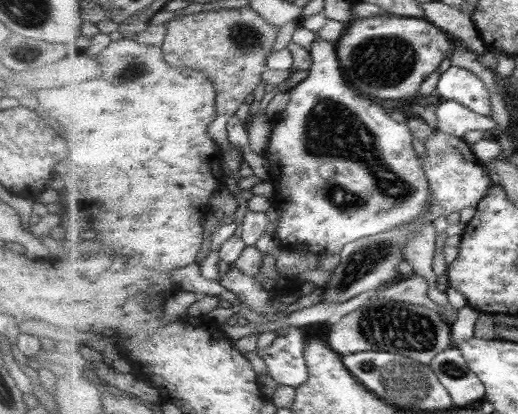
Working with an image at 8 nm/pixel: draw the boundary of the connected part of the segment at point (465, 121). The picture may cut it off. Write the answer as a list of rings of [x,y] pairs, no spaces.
[[[438,100],[438,106],[436,111],[438,125],[434,129],[436,132],[463,138],[468,131],[484,132],[498,129],[498,123],[492,117],[479,115],[464,107],[462,103]]]

